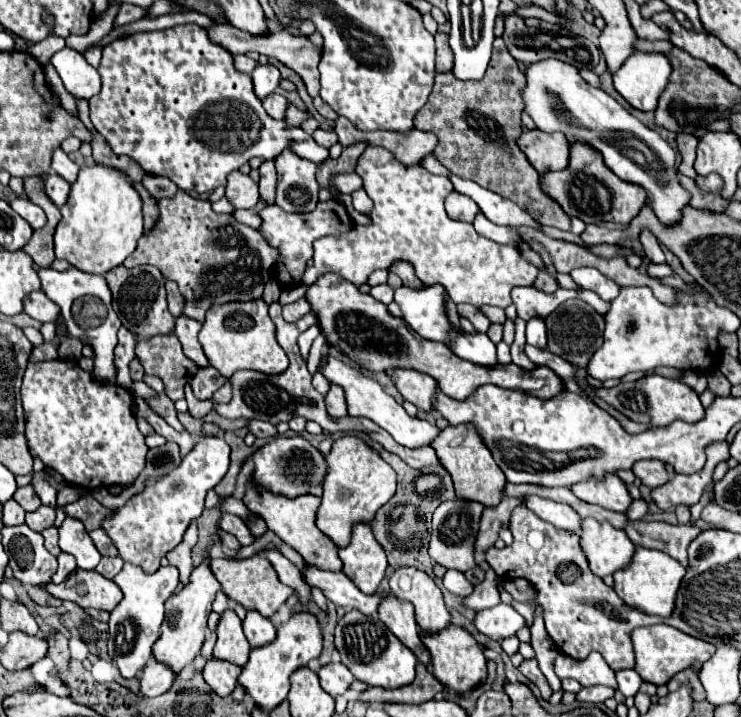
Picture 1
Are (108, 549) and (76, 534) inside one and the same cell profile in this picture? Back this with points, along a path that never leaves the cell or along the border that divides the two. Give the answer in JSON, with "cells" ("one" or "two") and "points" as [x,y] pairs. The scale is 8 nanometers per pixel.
{"cells":"two","points":[[88,532],[89,536],[91,537],[91,540],[95,543],[95,548],[99,551],[99,554],[101,554],[102,557]]}

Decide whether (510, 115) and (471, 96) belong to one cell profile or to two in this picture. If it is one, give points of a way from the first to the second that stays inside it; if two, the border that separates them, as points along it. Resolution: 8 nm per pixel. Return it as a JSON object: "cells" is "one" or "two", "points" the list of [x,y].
{"cells":"one","points":[[488,106]]}

